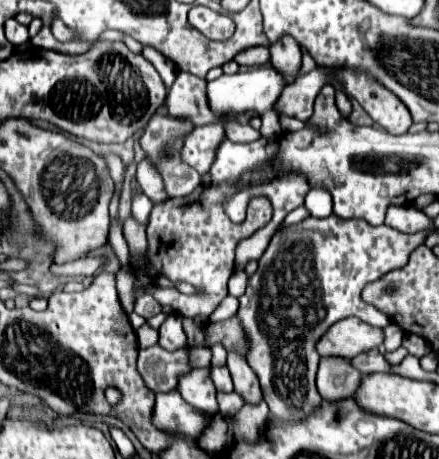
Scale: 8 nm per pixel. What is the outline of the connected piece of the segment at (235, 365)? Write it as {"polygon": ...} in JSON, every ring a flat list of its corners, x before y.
{"polygon":[[229,352,227,356,227,368,231,370,233,382,235,382,235,392,243,396,245,404,259,404,263,400,259,380,247,360,239,352]]}

